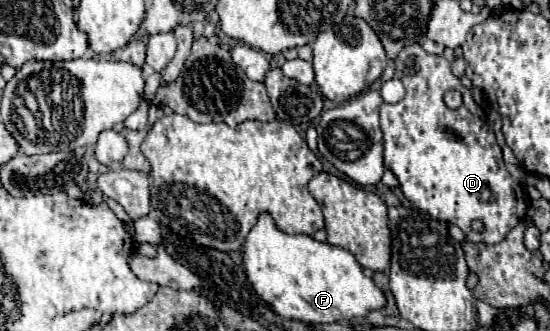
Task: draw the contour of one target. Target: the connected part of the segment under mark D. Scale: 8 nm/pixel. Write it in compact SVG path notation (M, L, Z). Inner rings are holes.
M418 43L404 47L396 59L396 79L404 83L406 97L396 103L380 105L380 125L384 133L384 165L396 175L400 181L402 193L408 201L412 201L420 211L430 213L438 221L446 221L458 225L466 233L466 241L472 243L500 243L510 229L514 229L528 211L528 195L526 191L512 181L510 173L504 167L502 149L496 141L492 127L486 121L484 111L474 103L470 91L462 85L458 77L452 75L450 63L442 55L426 53ZM414 57L414 73L404 73L406 61ZM456 89L462 93L462 105L458 109L450 109L444 103L446 91ZM480 219L484 223L484 231L472 231L470 223Z

